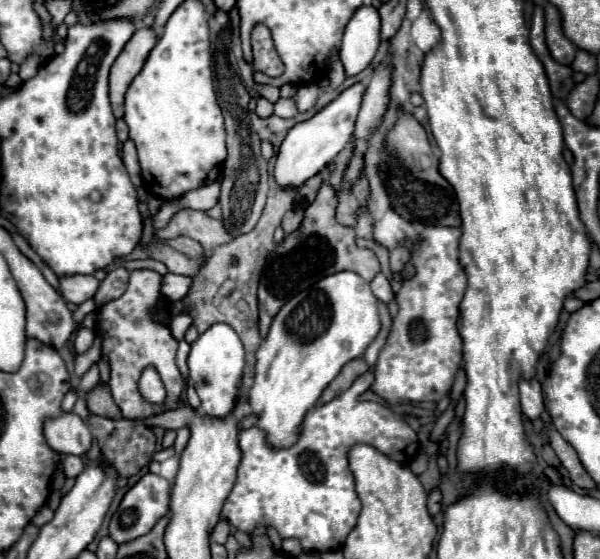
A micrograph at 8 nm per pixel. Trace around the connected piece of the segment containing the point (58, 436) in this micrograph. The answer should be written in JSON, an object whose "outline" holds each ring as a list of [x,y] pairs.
{"outline":[[[75,413],[49,419],[45,423],[45,439],[57,453],[65,455],[85,455],[93,441],[87,425]]]}

